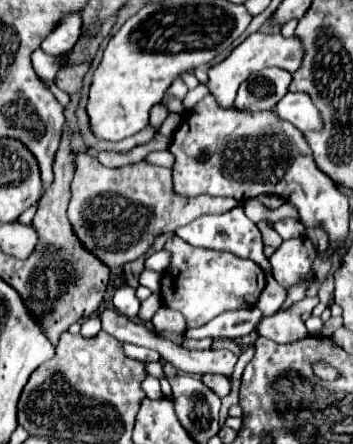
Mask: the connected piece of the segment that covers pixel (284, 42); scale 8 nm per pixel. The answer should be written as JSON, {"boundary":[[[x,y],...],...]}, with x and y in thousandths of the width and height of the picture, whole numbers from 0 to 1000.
{"boundary":[[[717,74],[705,79],[677,106],[660,110],[660,119],[615,142],[609,151],[592,155],[592,187],[586,196],[598,200],[598,209],[609,209],[609,218],[620,218],[626,236],[660,236],[666,227],[666,209],[677,200],[677,191],[722,160],[739,160],[751,151],[790,151],[807,160],[841,160],[853,151],[858,137],[858,101],[853,92],[830,79],[830,83],[802,83],[796,74]]]}

